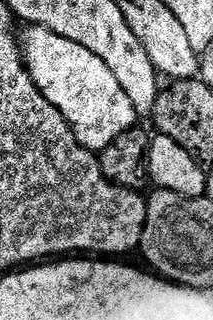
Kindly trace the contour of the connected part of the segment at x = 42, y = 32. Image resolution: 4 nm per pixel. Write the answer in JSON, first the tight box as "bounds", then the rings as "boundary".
{"bounds":[23,25,138,153],"boundary":[[[28,25],[23,29],[24,63],[34,85],[38,85],[42,97],[66,117],[74,137],[87,151],[99,153],[114,137],[137,126],[138,116],[134,105],[130,105],[130,97],[126,97],[126,89],[118,85],[118,77],[106,69],[102,57],[94,57],[90,49],[66,41],[66,37],[58,37],[58,33],[45,27]]]}

